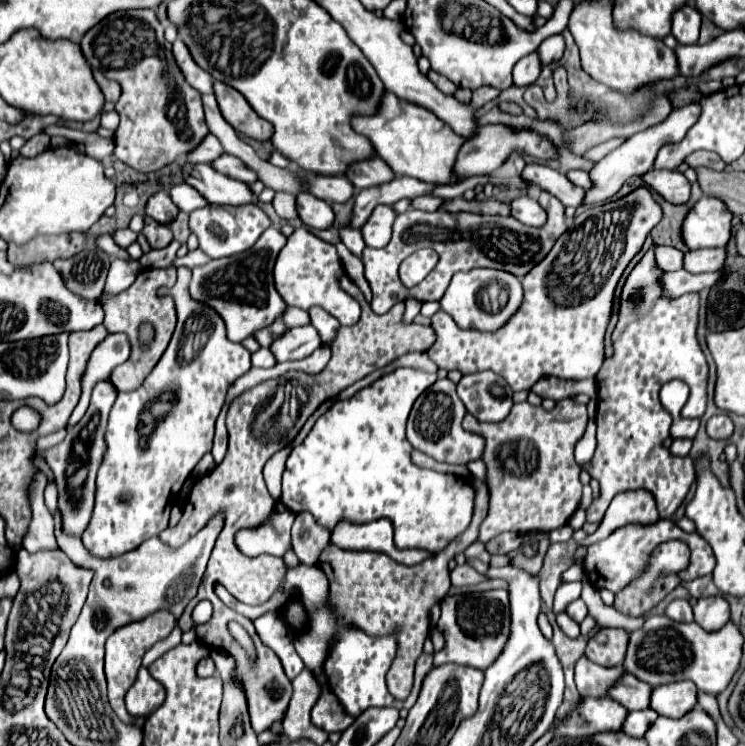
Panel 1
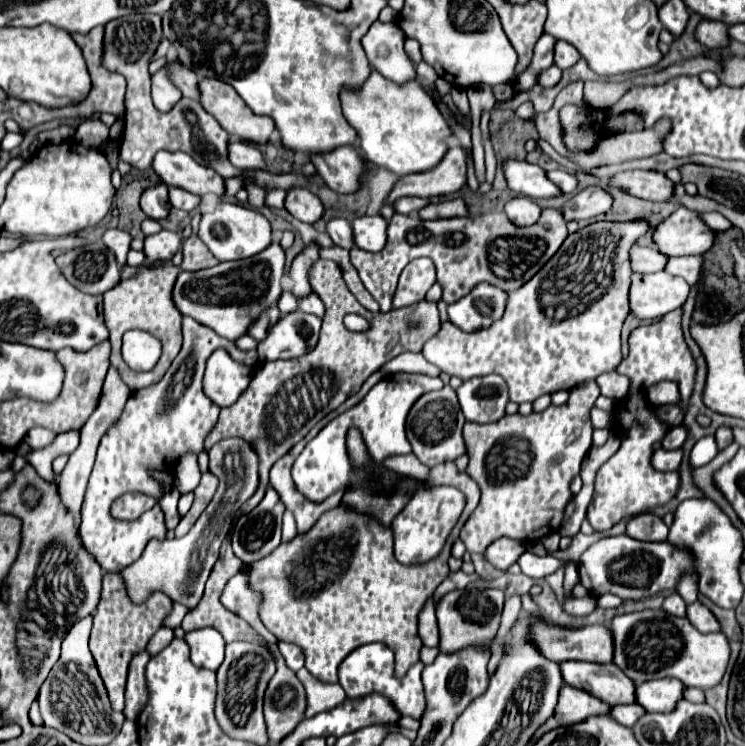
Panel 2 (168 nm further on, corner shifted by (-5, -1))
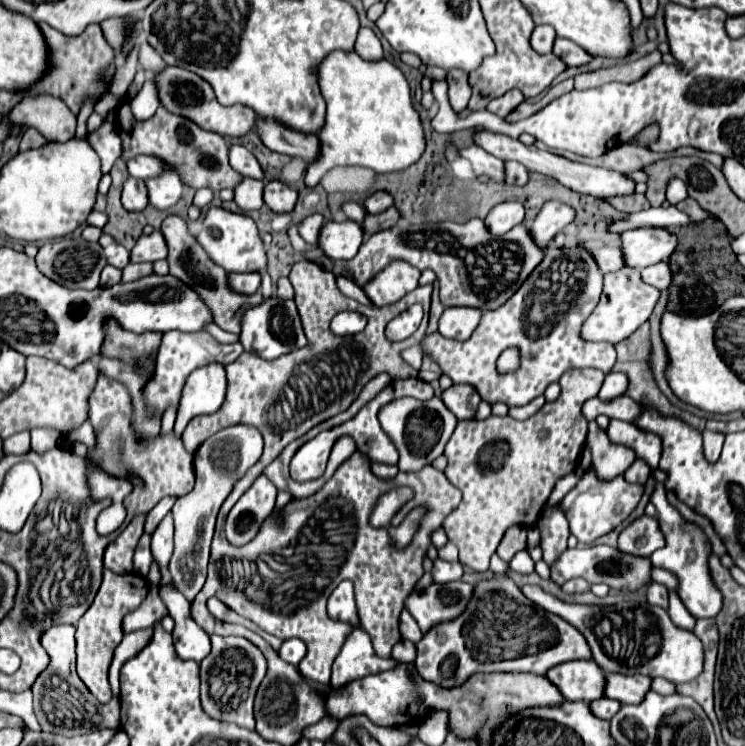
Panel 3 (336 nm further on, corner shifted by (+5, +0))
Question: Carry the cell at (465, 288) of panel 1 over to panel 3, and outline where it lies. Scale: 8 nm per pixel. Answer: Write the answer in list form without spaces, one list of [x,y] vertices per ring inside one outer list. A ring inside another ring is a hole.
[[[448,307],[440,317],[438,331],[448,339],[464,341],[478,327],[482,309],[478,307]]]

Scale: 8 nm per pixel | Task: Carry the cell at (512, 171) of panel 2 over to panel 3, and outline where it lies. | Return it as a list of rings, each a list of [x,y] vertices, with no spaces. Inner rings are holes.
[[[476,145],[466,147],[466,149],[460,151],[460,157],[466,157],[466,159],[472,163],[476,175],[486,175],[486,177],[492,179],[492,181],[504,183],[504,179],[506,179],[504,161],[500,161],[500,159],[494,157],[494,155],[490,155],[490,153],[484,151],[482,147],[476,147]]]

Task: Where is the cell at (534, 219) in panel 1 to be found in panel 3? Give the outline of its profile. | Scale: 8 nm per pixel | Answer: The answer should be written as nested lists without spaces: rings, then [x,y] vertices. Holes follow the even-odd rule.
[[[518,201],[500,203],[500,205],[492,207],[492,211],[488,213],[488,217],[484,221],[488,223],[488,229],[494,235],[504,235],[514,225],[518,225],[518,223],[524,221],[524,205],[518,203]]]

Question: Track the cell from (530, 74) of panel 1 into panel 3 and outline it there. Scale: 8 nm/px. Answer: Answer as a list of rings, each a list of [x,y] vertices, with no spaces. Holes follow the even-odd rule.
[[[540,25],[534,29],[534,33],[530,37],[530,45],[536,53],[550,53],[554,39],[556,39],[556,33],[552,31],[552,27]]]

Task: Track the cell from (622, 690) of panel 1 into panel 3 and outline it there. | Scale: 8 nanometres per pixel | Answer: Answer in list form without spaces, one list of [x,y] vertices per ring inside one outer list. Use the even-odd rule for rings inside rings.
[[[568,661],[552,667],[546,677],[560,689],[568,701],[592,703],[604,697],[604,671],[592,661]]]

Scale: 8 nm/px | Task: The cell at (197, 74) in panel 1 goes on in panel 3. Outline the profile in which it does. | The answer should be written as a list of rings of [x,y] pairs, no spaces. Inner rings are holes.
[[[146,79],[142,85],[140,93],[132,101],[132,113],[136,119],[148,119],[156,113],[160,107],[160,97],[158,97],[158,85],[152,79]]]

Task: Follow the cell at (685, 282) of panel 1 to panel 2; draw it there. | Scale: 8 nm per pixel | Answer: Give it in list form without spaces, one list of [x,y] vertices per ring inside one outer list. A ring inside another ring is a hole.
[[[666,272],[632,274],[628,304],[630,314],[638,320],[658,320],[680,308],[688,298],[688,284]]]

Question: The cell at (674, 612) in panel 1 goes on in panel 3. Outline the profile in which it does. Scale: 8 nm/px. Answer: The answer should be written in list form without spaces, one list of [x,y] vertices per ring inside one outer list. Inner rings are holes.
[[[650,583],[648,585],[648,603],[668,609],[668,589],[660,583]]]

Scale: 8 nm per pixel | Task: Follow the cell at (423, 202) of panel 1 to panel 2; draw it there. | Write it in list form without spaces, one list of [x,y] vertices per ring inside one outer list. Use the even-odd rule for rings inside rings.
[[[410,196],[410,198],[396,200],[396,202],[394,202],[394,212],[398,212],[398,214],[414,214],[414,212],[418,212],[420,208],[424,208],[426,204],[428,204],[428,200]]]

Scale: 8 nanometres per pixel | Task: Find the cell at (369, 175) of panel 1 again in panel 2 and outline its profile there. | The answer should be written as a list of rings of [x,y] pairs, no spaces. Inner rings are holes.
[[[338,146],[330,152],[310,154],[312,164],[318,168],[322,180],[340,194],[356,192],[364,172],[364,160],[354,146]]]

